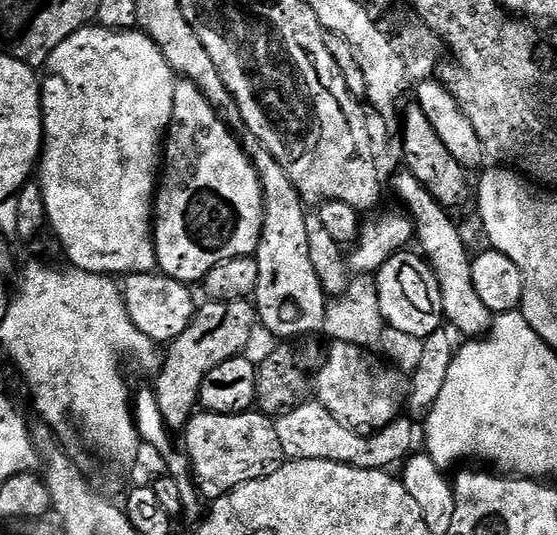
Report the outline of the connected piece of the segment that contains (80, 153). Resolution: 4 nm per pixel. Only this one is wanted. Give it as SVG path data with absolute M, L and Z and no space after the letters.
M88 25L73 33L57 49L53 49L51 56L47 58L45 72L47 79L42 80L43 92L43 154L37 164L37 182L43 190L45 197L45 209L50 230L55 230L63 251L72 268L77 271L88 271L98 275L112 277L126 277L154 272L157 264L155 261L155 237L153 234L153 204L157 194L157 172L161 167L161 148L165 143L165 132L173 117L173 89L177 82L177 76L171 70L169 61L157 49L157 45L138 29L129 31L111 31L108 27Z

